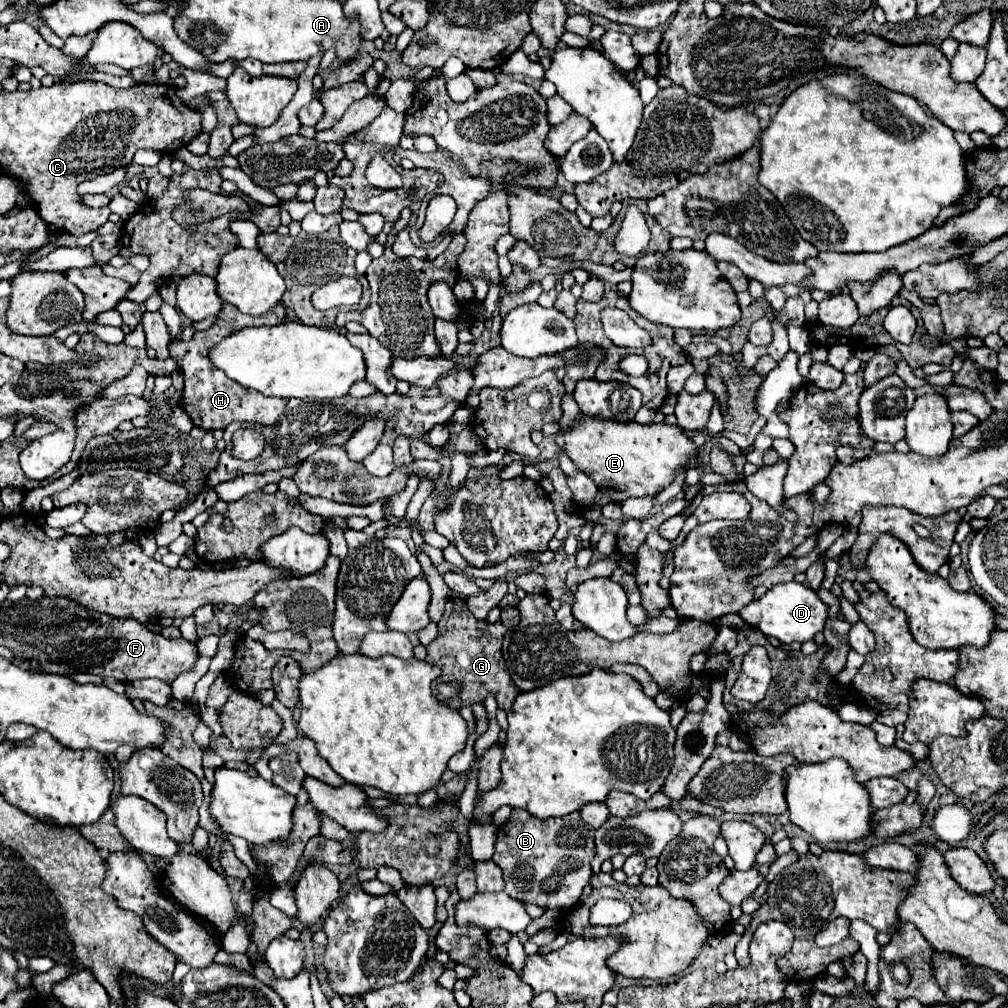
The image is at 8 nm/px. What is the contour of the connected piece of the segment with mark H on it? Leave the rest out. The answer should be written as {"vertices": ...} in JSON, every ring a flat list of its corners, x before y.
{"vertices":[[224,305,224,309,220,311,216,323,206,329,206,331,198,331,192,335,190,341,182,341,176,339,170,343,170,357,182,367,182,375,184,375,184,395,182,395,182,407,184,411,192,417,192,423,196,427,202,427,206,431,214,431,214,429,224,429,226,425,230,425,232,421,248,421,254,425,272,425,276,423,276,419,284,413,286,409,286,399,274,399,274,397,266,397,260,395,258,391,250,391,238,383,234,383,232,379,226,377,224,371,216,369,210,359,208,359,208,351,220,343,222,337,228,337,244,327,262,327,262,325,280,325,284,321,286,313,282,305,276,305,274,309,270,309,264,315,252,317,252,315,244,315,240,313,234,305]]}

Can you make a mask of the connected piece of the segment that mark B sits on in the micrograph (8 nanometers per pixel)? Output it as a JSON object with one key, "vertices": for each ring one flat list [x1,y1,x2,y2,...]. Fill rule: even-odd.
{"vertices":[[514,809,510,821,498,829,496,853,492,861,502,867,506,883,504,891,512,899,550,909,564,909,574,907,582,895,582,889,588,885,594,851,594,829,582,821,578,811,566,817,540,821,526,811]]}

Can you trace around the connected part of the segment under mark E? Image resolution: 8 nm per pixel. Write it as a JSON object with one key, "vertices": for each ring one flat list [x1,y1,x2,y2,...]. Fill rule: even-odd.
{"vertices":[[580,415,578,423,574,423,570,431,560,429,556,433,556,445,584,473,588,473,598,489,610,495,610,501,614,503,662,491,674,481,676,469,680,469,688,459,696,457,696,445,682,433,678,425,642,425,636,421,614,423,608,419,590,419,586,415]]}

